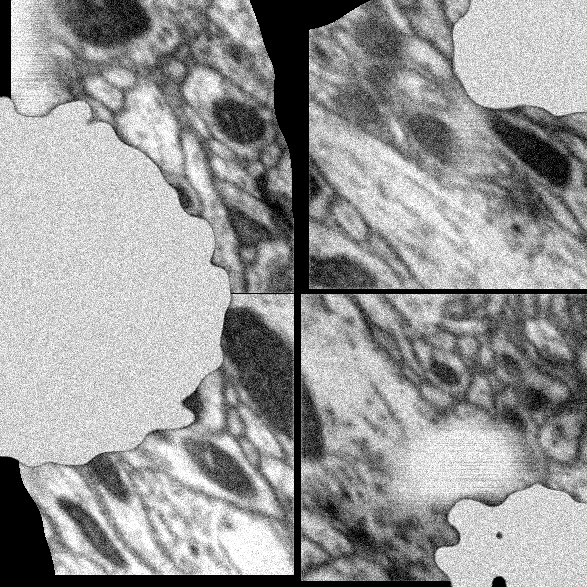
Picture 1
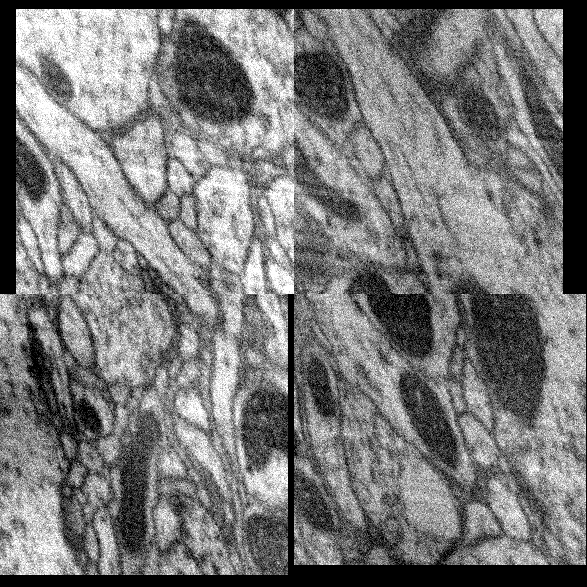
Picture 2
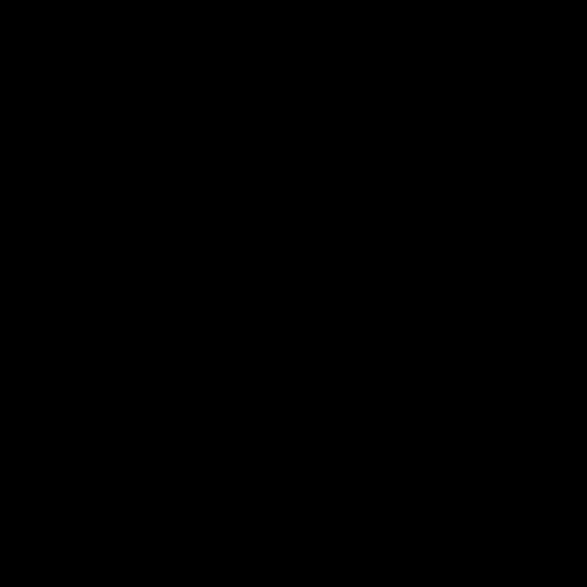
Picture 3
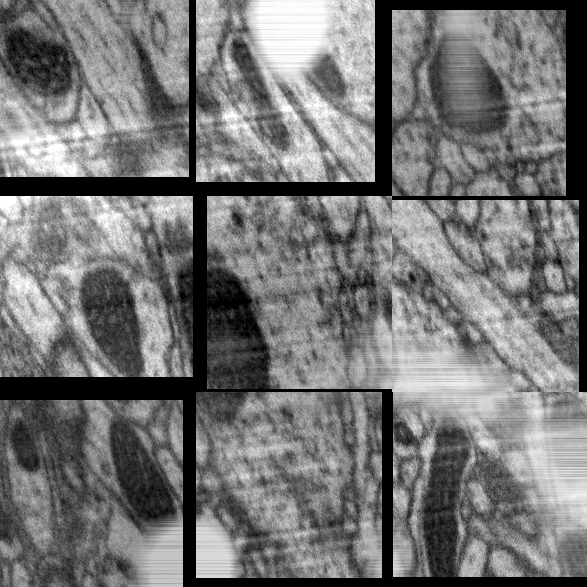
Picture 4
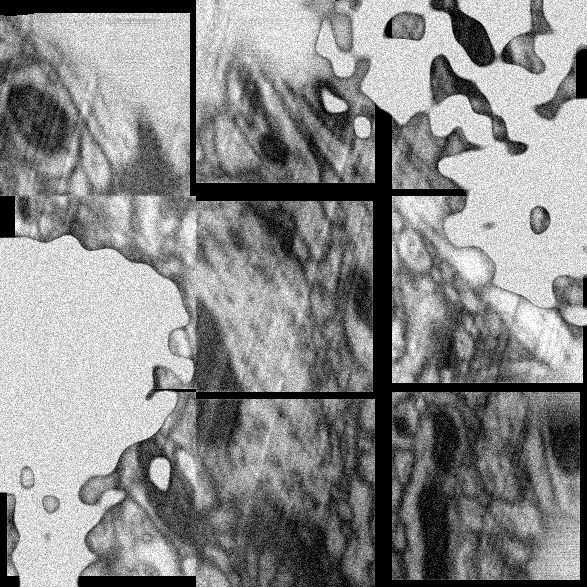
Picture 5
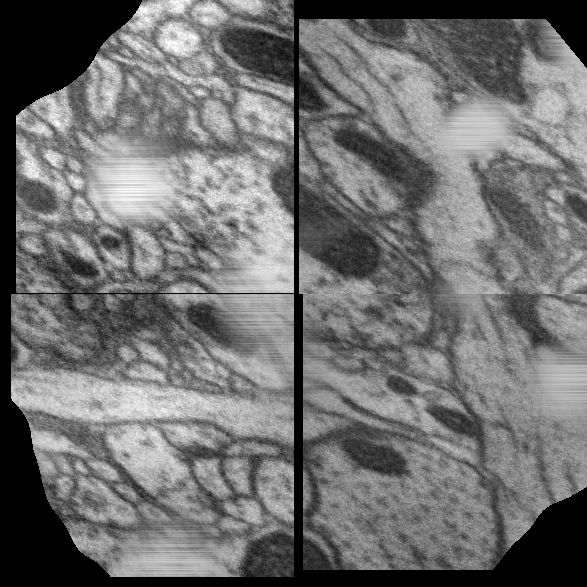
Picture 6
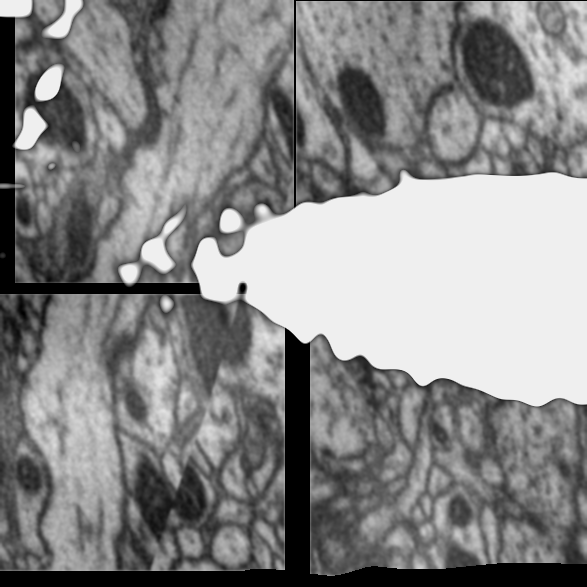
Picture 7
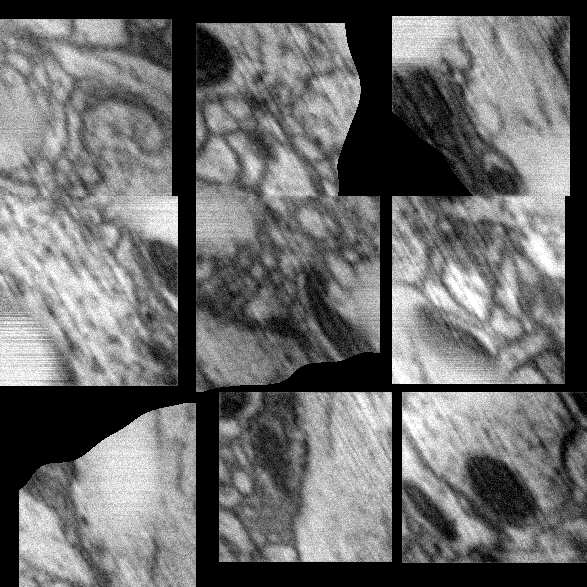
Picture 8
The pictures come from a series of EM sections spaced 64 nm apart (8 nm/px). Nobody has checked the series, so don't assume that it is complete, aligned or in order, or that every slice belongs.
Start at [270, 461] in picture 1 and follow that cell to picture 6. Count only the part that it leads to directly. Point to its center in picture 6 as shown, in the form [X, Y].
[287, 94]

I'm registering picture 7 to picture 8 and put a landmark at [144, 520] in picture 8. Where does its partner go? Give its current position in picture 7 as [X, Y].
[213, 78]

